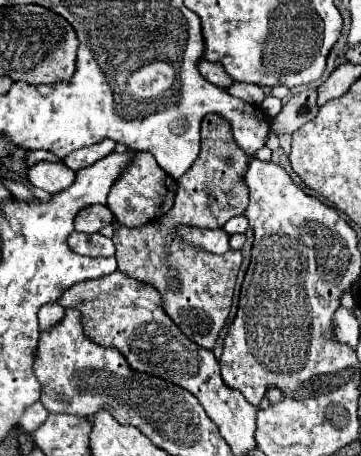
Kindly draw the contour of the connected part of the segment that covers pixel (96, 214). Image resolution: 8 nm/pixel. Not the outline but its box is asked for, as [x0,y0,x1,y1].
[75,206,113,234]

